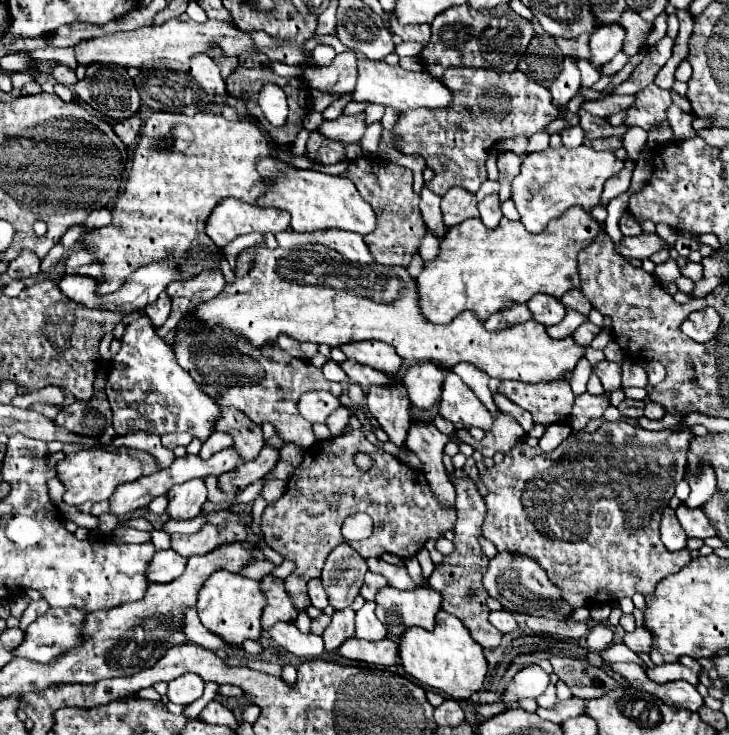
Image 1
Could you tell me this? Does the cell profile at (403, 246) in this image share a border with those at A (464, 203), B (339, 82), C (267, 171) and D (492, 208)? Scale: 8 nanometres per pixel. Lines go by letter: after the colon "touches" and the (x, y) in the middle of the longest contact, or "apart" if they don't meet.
A: apart
B: apart
C: touches (364, 200)
D: apart

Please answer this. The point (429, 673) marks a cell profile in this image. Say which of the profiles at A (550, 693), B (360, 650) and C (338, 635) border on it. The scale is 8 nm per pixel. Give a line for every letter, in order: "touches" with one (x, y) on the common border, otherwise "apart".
A: apart
B: touches (397, 651)
C: apart

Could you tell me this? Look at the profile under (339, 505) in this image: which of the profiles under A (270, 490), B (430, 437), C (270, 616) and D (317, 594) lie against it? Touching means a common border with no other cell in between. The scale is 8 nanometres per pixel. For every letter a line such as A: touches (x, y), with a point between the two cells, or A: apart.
A: touches (282, 494)
B: touches (434, 492)
C: touches (290, 596)
D: touches (305, 589)

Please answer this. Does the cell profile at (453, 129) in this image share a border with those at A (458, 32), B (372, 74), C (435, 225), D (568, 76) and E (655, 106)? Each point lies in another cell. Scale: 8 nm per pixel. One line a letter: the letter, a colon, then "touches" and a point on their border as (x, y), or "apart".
A: touches (450, 67)
B: touches (438, 107)
C: touches (432, 191)
D: touches (552, 100)
E: apart

